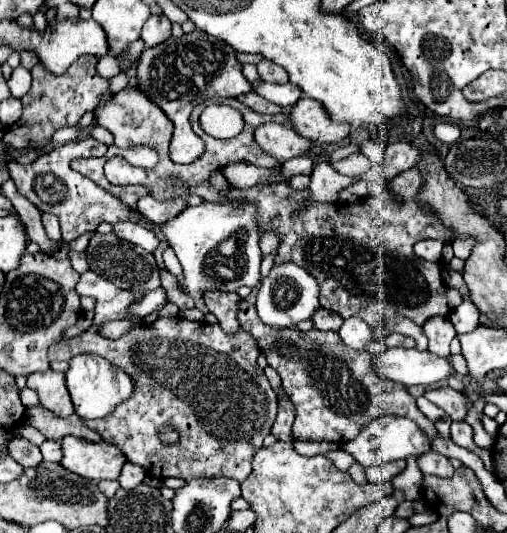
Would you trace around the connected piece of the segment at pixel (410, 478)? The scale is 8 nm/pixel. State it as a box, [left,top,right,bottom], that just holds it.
[391,457,423,499]

